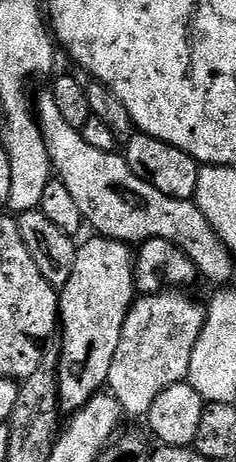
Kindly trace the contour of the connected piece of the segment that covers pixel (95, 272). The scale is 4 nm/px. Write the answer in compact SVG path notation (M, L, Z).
M91 235L91 240L79 247L76 262L72 266L72 278L60 290L60 351L58 354L58 403L63 413L73 414L82 405L107 387L112 358L116 358L116 346L122 341L124 322L136 299L134 286L135 253L125 240L110 240L107 236Z

